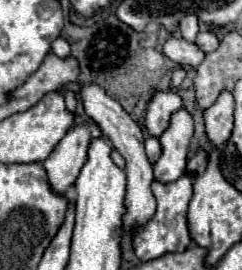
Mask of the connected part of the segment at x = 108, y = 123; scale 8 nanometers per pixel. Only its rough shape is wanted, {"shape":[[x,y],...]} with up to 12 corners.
{"shape":[[98,85],[78,91],[84,111],[126,159],[124,231],[156,213],[144,135]]}

